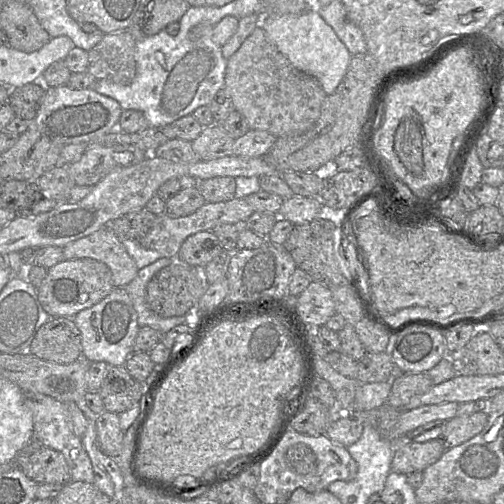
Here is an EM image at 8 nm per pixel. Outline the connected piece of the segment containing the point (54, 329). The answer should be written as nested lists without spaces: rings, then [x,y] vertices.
[[[49,318],[38,329],[28,352],[59,364],[69,364],[82,357],[81,334],[73,318]]]

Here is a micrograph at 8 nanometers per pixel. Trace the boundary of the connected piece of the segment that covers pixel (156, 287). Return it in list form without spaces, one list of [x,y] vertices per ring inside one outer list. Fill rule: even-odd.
[[[174,260],[159,270],[148,282],[145,291],[146,306],[162,318],[188,316],[197,308],[197,303],[209,287],[205,267],[189,266]]]

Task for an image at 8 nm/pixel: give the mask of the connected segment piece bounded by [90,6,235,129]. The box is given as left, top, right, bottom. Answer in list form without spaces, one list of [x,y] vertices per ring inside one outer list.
[[[190,6],[185,12],[185,14],[179,20],[180,27],[179,27],[179,32],[177,35],[171,36],[168,33],[166,33],[165,30],[162,30],[155,35],[152,35],[152,36],[136,41],[136,47],[135,47],[136,73],[131,83],[117,84],[109,80],[96,80],[91,85],[90,88],[100,94],[103,94],[103,95],[106,95],[108,97],[115,99],[123,110],[134,109],[134,110],[138,110],[142,112],[149,124],[149,127],[157,128],[157,129],[162,129],[165,126],[171,124],[172,122],[178,120],[179,118],[183,116],[191,115],[194,110],[196,110],[197,108],[201,106],[209,106],[209,104],[215,97],[217,92],[224,87],[224,82],[225,82],[224,77],[225,77],[225,71],[226,71],[226,66],[227,66],[227,59],[225,59],[222,55],[221,46],[214,43],[209,37],[201,37],[198,40],[192,41],[189,39],[188,34],[189,34],[190,29],[198,24],[215,25],[225,16],[235,16],[235,14],[232,13],[232,10],[226,10],[225,6],[222,6],[222,8],[220,9],[205,9],[205,10],[197,9],[195,8],[195,6]]]

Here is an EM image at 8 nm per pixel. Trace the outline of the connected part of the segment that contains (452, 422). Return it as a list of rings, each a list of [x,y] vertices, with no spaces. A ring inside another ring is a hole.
[[[486,411],[455,416],[443,424],[443,432],[437,439],[440,439],[446,449],[458,446],[479,434],[486,426],[487,420]]]

